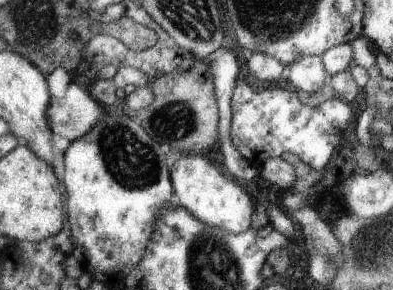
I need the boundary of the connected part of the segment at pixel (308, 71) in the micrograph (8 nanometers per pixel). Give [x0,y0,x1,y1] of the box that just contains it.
[288,56,330,97]

